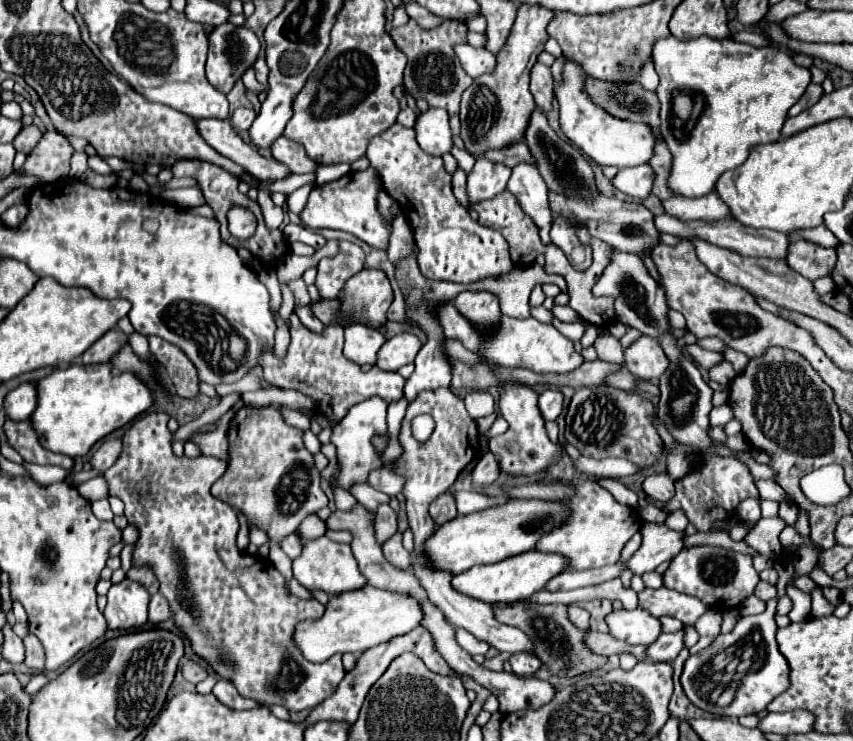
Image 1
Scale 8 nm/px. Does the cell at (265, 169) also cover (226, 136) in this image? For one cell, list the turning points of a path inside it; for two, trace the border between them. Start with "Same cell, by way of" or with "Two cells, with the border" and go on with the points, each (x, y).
Same cell, by way of (241, 153)

